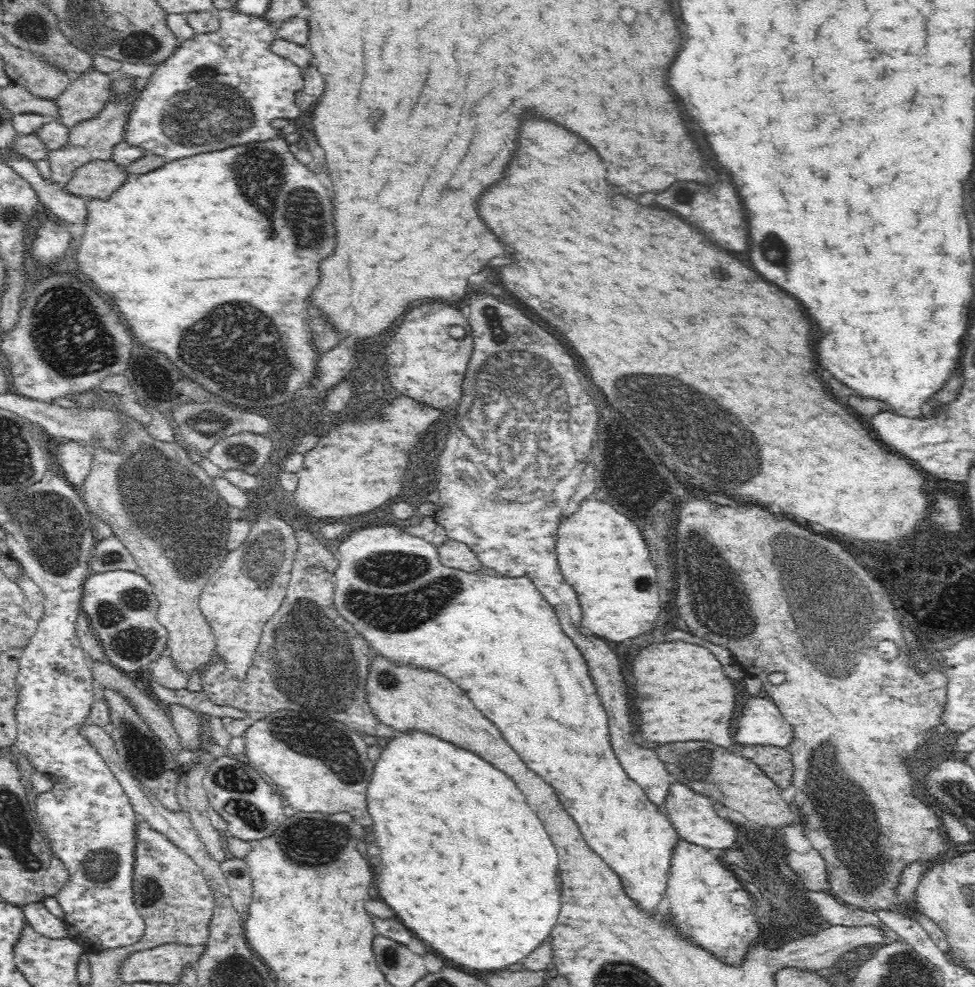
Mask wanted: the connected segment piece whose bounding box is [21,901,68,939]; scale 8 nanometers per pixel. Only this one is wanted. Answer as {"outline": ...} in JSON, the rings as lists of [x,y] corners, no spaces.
{"outline":[[[42,901],[21,906],[21,913],[34,933],[53,939],[68,936],[65,923],[49,912]]]}

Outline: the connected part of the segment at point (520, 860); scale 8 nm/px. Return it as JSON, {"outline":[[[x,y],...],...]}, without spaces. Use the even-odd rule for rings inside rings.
{"outline":[[[400,732],[396,738],[388,740],[386,748],[382,750],[378,762],[374,764],[372,778],[368,782],[368,812],[372,816],[372,828],[376,836],[376,844],[380,850],[380,864],[374,866],[374,886],[382,900],[394,910],[396,918],[400,920],[402,926],[408,926],[408,930],[422,940],[436,956],[440,956],[444,962],[460,968],[460,970],[500,970],[506,968],[514,962],[524,960],[552,930],[560,906],[560,898],[530,898],[530,896],[554,896],[556,886],[558,886],[558,868],[556,868],[556,852],[552,842],[548,840],[548,834],[544,832],[540,820],[532,810],[528,810],[524,796],[518,792],[514,782],[502,774],[500,770],[492,768],[488,762],[482,758],[476,758],[474,754],[460,750],[448,742],[442,742],[435,736],[424,734],[423,732]],[[534,884],[544,884],[546,890],[536,890],[534,894]]]}

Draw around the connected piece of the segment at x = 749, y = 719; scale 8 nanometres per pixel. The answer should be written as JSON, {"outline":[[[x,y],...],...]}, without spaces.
{"outline":[[[765,694],[758,698],[748,698],[744,712],[738,720],[738,726],[740,728],[736,730],[736,736],[734,736],[736,744],[763,744],[786,748],[787,744],[791,742],[791,730],[788,730],[788,723],[784,722],[780,710]]]}

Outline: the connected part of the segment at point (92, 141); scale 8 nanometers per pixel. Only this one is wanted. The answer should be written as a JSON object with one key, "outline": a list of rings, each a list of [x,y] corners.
{"outline":[[[139,85],[136,87],[129,93],[112,94],[106,104],[92,118],[82,119],[69,128],[69,140],[66,146],[49,151],[46,159],[52,172],[51,179],[56,184],[64,188],[70,182],[74,170],[84,166],[84,163],[89,160],[111,158],[113,146],[124,140],[127,120],[140,91]]]}

